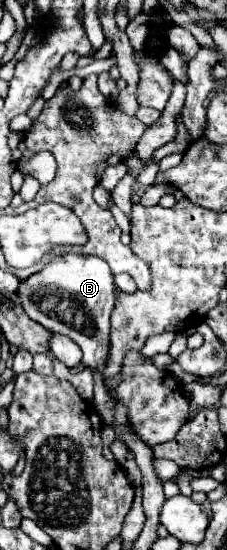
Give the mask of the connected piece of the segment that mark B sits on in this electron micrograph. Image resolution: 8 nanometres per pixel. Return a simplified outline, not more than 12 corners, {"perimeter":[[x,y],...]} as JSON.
{"perimeter":[[56,254],[20,282],[34,322],[104,370],[114,280],[102,258]]}

